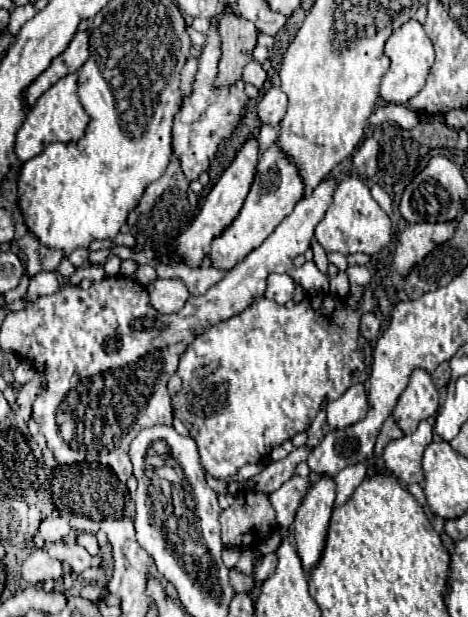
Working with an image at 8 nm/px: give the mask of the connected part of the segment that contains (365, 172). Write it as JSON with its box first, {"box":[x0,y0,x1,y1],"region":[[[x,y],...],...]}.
{"box":[354,138,378,178],"region":[[[366,138],[354,152],[354,168],[360,178],[374,178],[378,170],[378,142],[374,138]]]}

